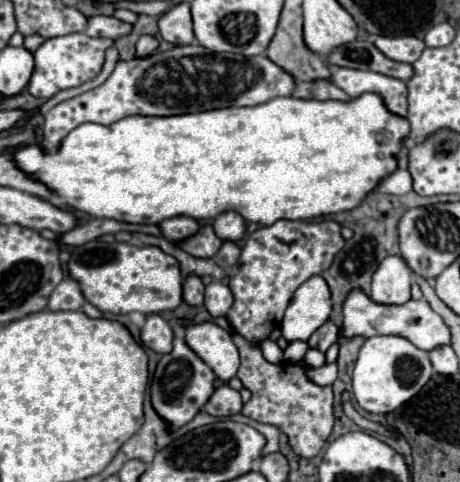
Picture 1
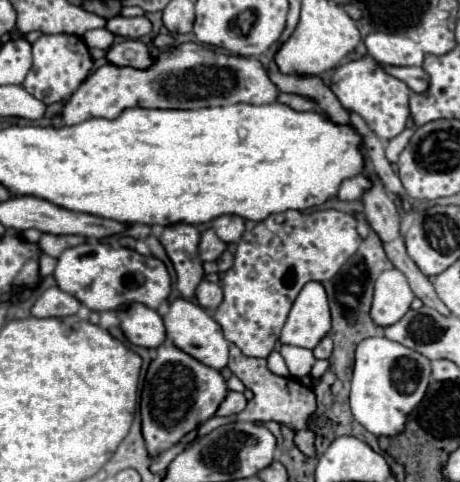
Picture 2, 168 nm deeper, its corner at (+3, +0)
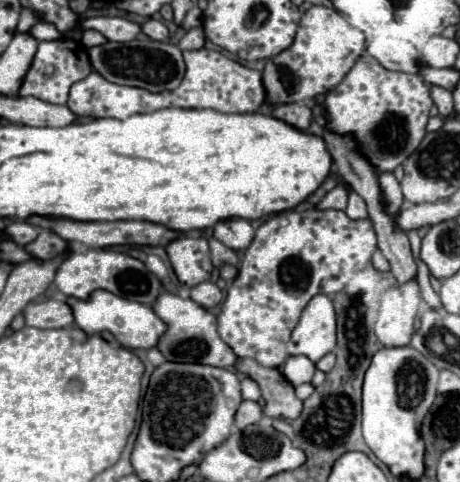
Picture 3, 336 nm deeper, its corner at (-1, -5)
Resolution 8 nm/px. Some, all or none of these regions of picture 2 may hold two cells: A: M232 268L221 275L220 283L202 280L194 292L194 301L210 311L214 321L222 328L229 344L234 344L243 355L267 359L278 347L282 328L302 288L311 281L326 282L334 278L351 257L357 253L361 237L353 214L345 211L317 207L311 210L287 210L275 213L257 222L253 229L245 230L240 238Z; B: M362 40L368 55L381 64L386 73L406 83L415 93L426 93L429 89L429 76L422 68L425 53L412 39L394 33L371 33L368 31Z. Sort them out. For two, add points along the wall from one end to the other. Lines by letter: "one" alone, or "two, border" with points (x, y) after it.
A: two, border (220, 283), (222, 290), (221, 301), (210, 311)
B: two, border (383, 66), (402, 66), (420, 66)

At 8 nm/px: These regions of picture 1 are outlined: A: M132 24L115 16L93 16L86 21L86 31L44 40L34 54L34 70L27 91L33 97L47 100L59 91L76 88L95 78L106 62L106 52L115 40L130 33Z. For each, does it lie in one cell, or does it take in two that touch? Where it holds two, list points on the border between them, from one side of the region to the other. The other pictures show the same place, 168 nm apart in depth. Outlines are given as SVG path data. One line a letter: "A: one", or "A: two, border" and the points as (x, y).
A: two, border (84, 33), (88, 36), (108, 37), (114, 40)

